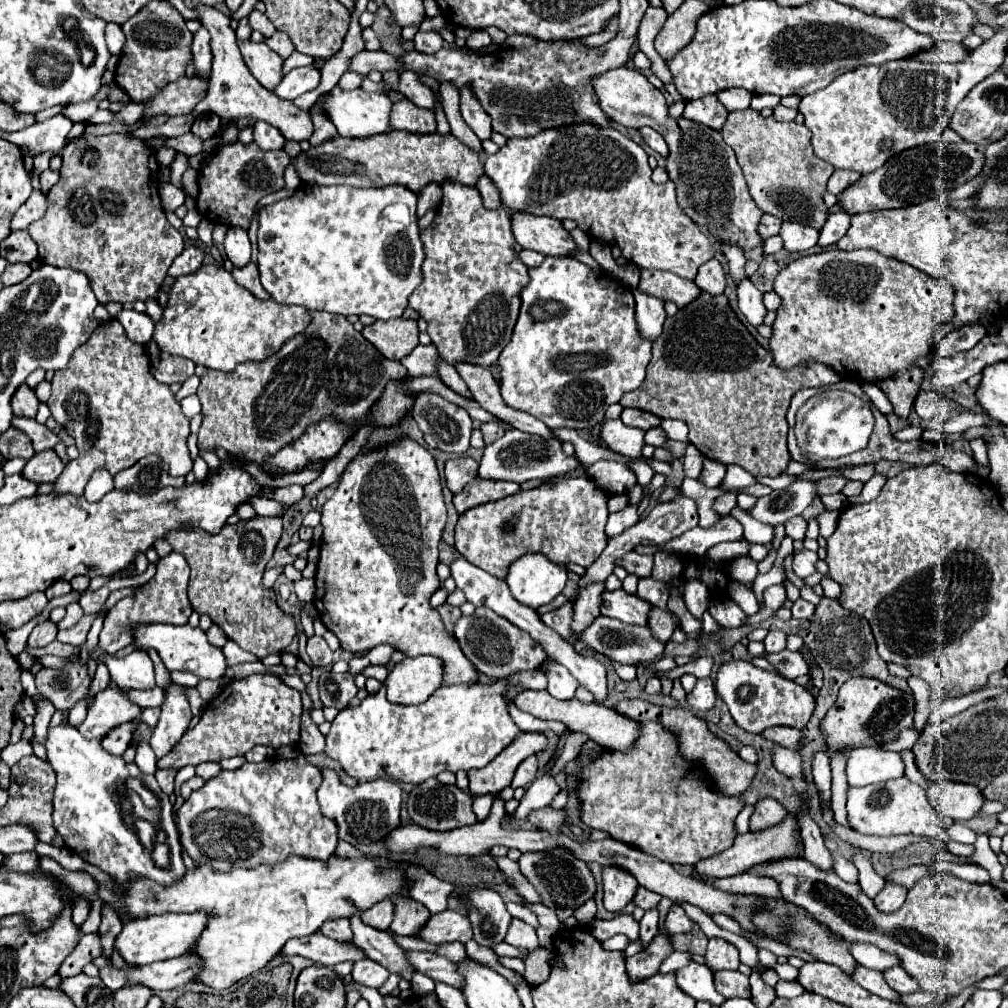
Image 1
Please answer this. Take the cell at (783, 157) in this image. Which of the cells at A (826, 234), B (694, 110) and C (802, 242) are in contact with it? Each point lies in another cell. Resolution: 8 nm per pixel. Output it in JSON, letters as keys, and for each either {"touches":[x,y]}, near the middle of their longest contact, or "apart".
{"A":{"touches":[825,223]},"B":{"touches":[725,121]},"C":{"touches":[802,224]}}

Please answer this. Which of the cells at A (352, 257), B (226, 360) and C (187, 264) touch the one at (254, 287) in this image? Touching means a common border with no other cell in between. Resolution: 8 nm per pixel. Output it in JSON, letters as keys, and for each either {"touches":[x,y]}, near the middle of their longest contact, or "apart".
{"A":{"touches":[260,281]},"B":{"touches":[246,288]},"C":"apart"}

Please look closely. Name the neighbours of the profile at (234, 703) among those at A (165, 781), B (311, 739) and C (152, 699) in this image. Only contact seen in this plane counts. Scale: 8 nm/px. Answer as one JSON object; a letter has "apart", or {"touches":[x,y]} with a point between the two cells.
{"A":{"touches":[167,768]},"B":{"touches":[300,730]},"C":"apart"}

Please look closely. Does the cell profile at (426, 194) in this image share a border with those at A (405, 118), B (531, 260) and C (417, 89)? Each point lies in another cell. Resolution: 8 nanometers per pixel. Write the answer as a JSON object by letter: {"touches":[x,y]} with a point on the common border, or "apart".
{"A":"apart","B":"apart","C":"apart"}

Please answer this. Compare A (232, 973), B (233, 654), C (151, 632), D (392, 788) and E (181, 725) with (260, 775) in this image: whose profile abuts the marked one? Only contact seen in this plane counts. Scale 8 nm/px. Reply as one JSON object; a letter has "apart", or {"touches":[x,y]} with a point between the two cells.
{"A":{"touches":[265,863]},"B":"apart","C":"apart","D":{"touches":[321,809]},"E":"apart"}

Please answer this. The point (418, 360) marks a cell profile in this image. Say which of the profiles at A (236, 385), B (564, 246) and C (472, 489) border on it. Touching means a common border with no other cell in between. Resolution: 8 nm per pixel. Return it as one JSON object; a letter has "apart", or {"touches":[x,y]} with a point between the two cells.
{"A":{"touches":[404,367]},"B":"apart","C":"apart"}

